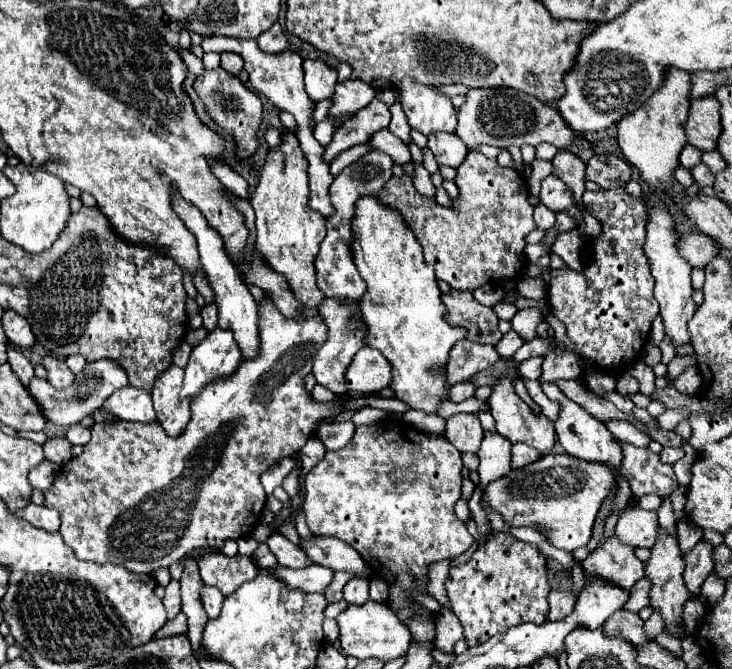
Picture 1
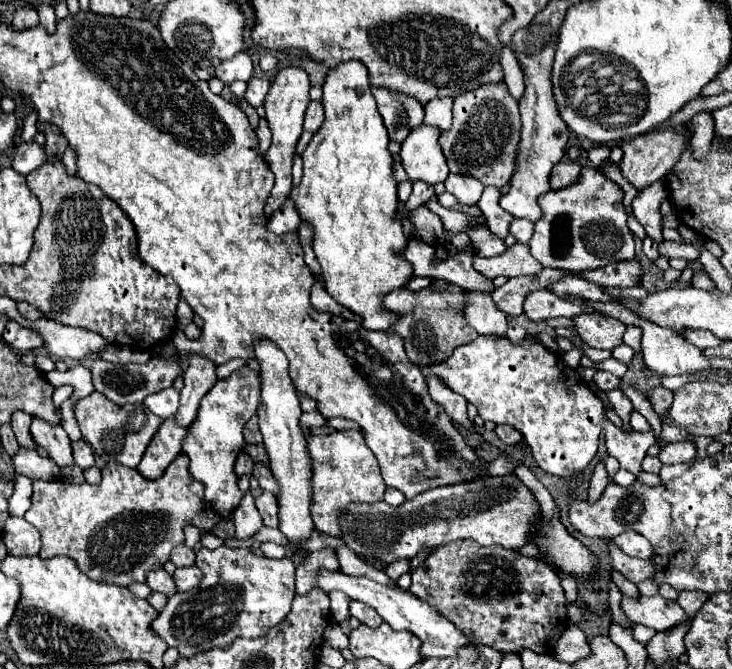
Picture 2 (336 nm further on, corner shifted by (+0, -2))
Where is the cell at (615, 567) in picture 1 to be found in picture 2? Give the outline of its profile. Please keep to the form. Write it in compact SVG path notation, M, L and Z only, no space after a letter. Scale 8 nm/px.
M660 593L652 597L622 595L620 607L632 623L640 623L656 631L666 631L688 619L688 615L682 611L682 607L678 607L676 601L664 599Z

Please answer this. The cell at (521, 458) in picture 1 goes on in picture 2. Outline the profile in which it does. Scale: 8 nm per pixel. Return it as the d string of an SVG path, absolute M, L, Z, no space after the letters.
M498 425L496 427L496 435L506 443L506 445L518 445L524 441L522 433L510 425Z

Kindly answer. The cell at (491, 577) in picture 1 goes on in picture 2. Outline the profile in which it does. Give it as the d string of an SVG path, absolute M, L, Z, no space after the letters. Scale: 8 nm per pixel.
M454 541L434 549L428 559L412 571L410 593L420 601L430 603L440 615L446 615L446 619L466 635L470 645L490 645L502 653L518 653L522 649L550 653L568 625L566 597L556 569L542 559L526 557L518 551L504 549L502 545L482 547L474 541Z

